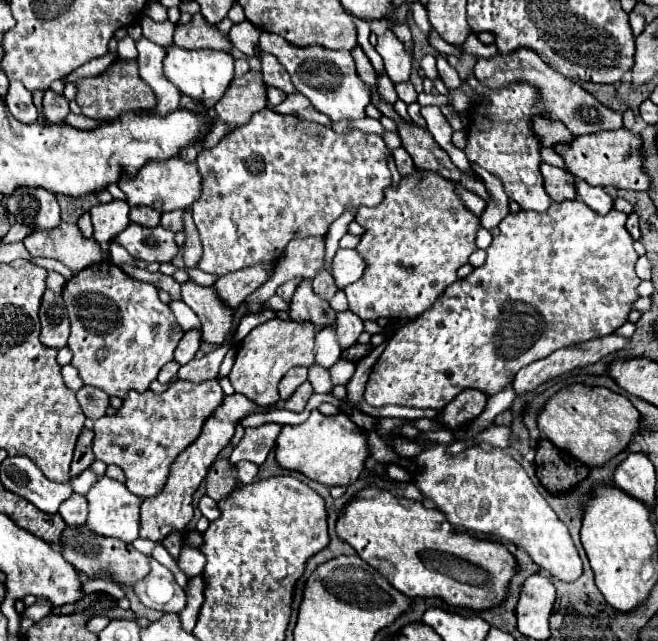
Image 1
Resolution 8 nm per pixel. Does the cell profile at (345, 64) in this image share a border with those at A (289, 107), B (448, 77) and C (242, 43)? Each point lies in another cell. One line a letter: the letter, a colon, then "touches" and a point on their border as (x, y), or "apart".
A: touches (314, 107)
B: apart
C: touches (258, 41)

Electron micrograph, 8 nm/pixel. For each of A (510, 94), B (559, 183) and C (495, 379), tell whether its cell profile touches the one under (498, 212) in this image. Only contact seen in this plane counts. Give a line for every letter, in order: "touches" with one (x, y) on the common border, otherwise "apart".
A: touches (494, 175)
B: apart
C: touches (502, 218)

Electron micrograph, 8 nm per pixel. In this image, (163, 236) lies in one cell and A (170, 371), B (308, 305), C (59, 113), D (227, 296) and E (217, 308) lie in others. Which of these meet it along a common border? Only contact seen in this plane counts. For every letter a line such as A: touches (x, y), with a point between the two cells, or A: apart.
A: apart
B: apart
C: apart
D: apart
E: apart

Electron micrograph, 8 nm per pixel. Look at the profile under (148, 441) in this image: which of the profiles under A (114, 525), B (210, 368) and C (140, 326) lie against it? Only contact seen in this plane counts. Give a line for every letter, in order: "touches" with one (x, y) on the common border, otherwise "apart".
A: touches (132, 492)
B: touches (195, 381)
C: touches (136, 391)

